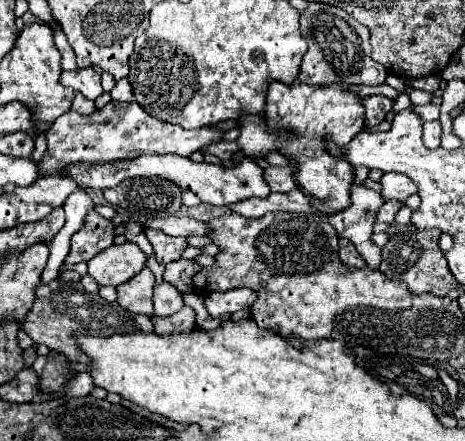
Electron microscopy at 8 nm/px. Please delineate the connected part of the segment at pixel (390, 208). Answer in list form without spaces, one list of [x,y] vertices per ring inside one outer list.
[[[384,201],[382,209],[376,213],[376,219],[378,219],[378,221],[382,221],[382,223],[392,223],[400,207],[402,207],[402,203],[400,203],[400,201]]]

